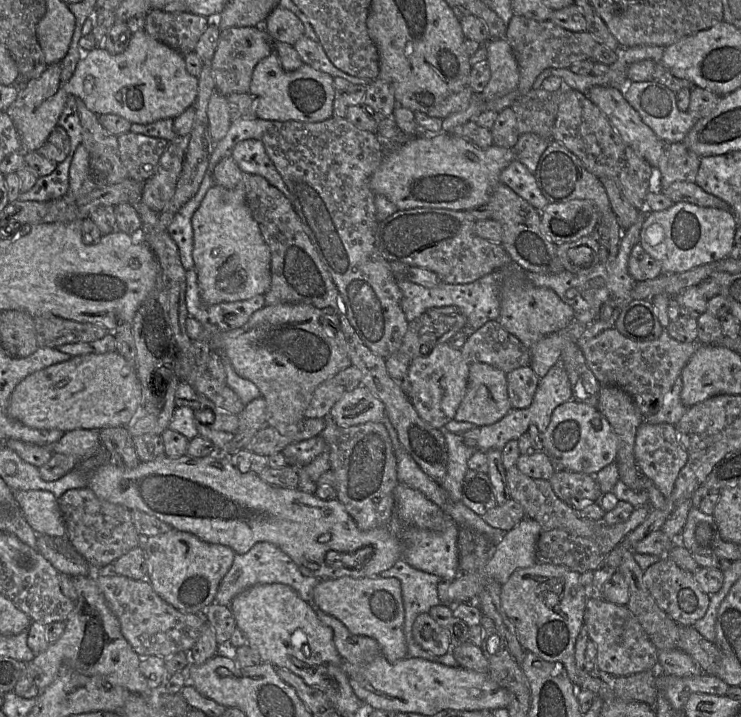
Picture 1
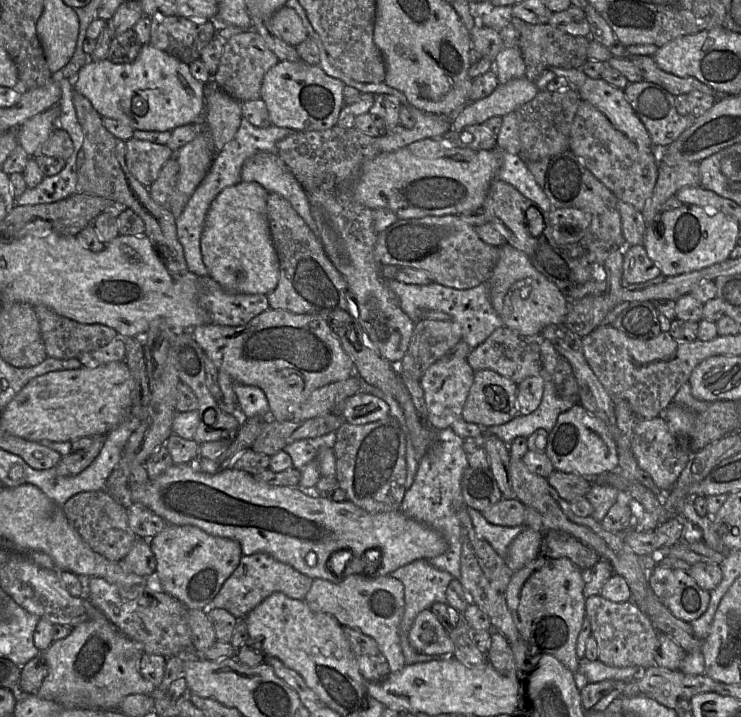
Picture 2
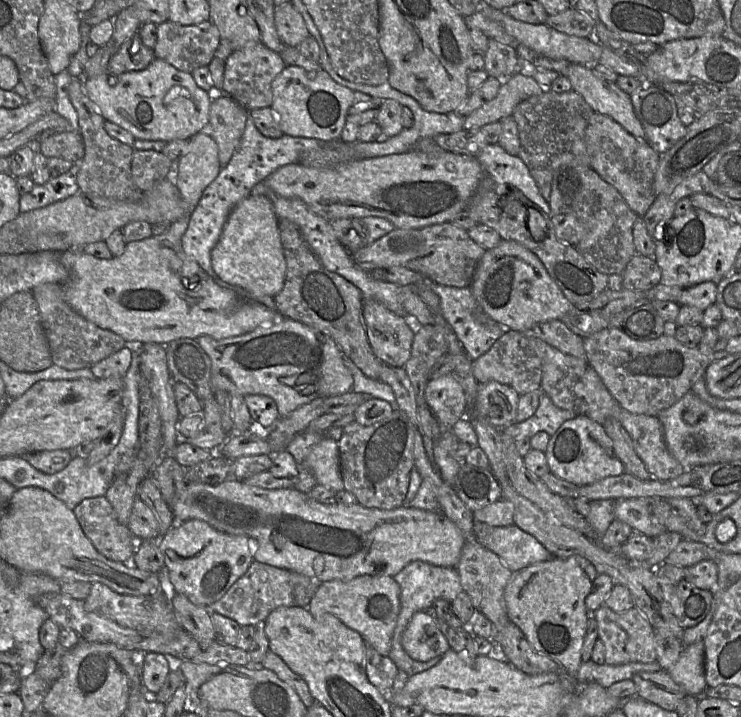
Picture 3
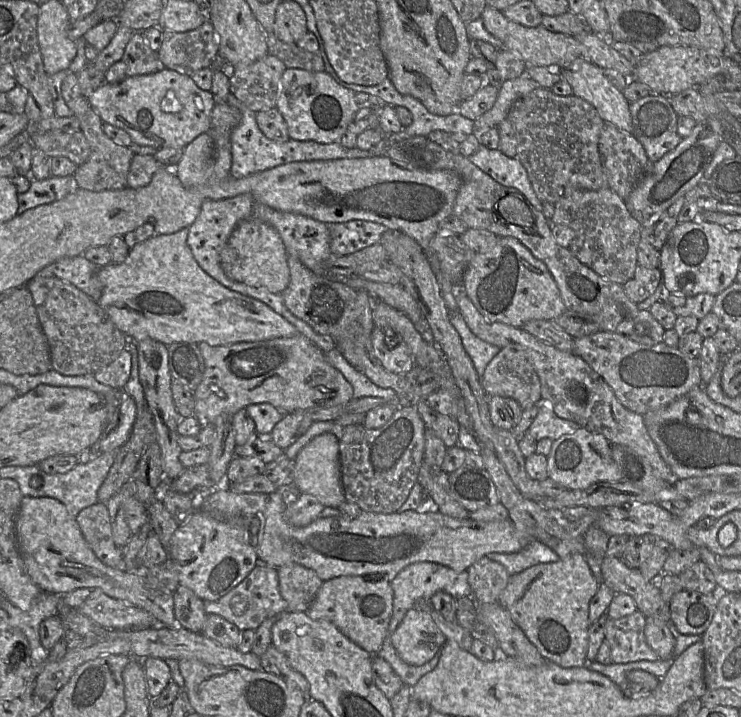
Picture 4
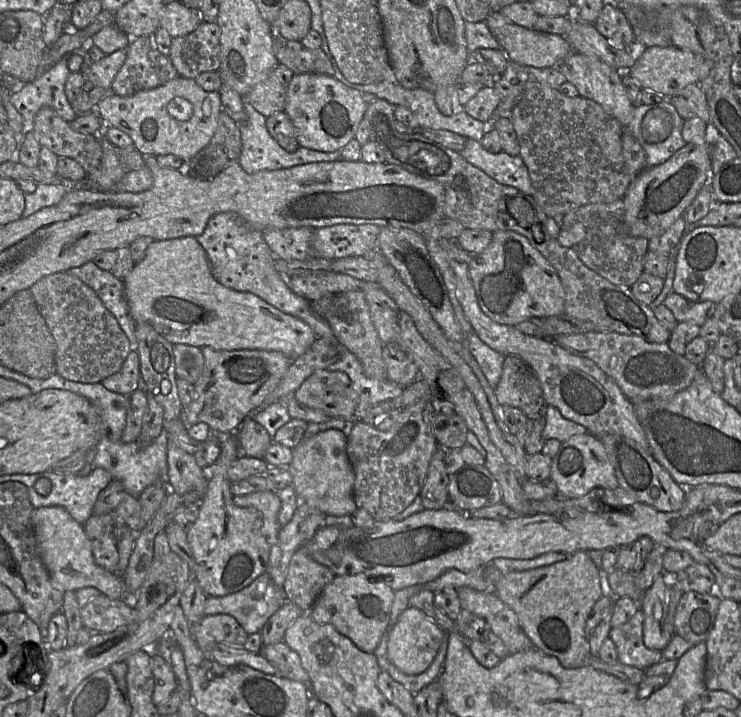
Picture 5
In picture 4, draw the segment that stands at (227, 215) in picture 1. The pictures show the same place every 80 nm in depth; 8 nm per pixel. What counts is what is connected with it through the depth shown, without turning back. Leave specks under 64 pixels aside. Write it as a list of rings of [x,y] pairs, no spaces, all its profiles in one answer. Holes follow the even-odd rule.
[[[255,219],[244,220],[233,230],[221,251],[220,264],[230,279],[265,288],[275,294],[281,294],[290,279],[287,253],[279,232],[273,226]]]

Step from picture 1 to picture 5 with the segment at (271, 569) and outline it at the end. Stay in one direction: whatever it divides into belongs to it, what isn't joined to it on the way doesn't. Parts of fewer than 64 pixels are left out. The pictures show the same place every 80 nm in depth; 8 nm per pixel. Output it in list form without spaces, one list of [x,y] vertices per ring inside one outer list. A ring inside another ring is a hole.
[[[265,572],[237,592],[222,597],[209,596],[204,616],[227,614],[234,617],[248,635],[260,633],[267,620],[285,601],[282,589]]]

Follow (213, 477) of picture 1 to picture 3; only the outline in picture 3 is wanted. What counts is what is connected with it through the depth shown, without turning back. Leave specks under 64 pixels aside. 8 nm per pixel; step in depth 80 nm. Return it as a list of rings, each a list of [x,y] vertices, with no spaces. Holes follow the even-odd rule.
[[[232,477],[215,485],[187,483],[180,498],[171,506],[171,510],[177,522],[200,519],[218,531],[244,535],[248,537],[254,560],[297,572],[320,582],[348,581],[361,575],[393,577],[414,561],[454,568],[460,560],[465,543],[463,532],[442,512],[409,506],[381,510],[366,508],[359,503],[351,505],[338,504],[334,501],[322,503],[295,488],[264,489],[250,486]]]

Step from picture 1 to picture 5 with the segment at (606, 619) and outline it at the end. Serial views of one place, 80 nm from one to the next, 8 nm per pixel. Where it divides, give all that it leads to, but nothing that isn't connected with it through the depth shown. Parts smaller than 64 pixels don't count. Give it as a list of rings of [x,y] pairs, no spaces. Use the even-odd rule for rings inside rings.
[[[641,609],[626,623],[612,627],[609,638],[614,642],[618,662],[642,670],[659,663],[663,659],[662,651],[651,650],[643,641],[644,613]]]

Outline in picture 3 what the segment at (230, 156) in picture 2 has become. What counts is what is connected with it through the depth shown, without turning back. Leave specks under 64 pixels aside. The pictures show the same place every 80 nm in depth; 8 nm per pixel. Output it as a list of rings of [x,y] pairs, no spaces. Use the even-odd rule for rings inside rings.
[[[248,111],[245,128],[238,147],[228,164],[220,169],[218,176],[203,191],[197,205],[189,215],[188,226],[181,240],[186,255],[196,261],[216,284],[234,291],[251,302],[262,304],[272,311],[276,310],[274,297],[255,295],[219,279],[211,265],[211,251],[217,244],[227,218],[236,204],[250,195],[253,188],[275,170],[287,164],[298,163],[303,152],[318,147],[321,144],[320,142],[321,140],[314,138],[294,137],[286,134],[279,138],[266,137],[257,129]]]

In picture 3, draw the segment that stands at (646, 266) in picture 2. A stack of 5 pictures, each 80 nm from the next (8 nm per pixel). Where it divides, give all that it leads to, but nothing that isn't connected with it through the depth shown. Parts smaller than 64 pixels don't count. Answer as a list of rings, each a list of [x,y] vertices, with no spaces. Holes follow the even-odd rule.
[[[635,254],[621,275],[620,287],[631,291],[647,291],[661,282],[661,269],[654,259]]]

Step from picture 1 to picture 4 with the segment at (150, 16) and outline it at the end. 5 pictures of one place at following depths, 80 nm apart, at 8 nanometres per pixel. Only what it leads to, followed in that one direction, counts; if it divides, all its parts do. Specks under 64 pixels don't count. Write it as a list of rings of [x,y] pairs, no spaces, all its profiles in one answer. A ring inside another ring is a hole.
[[[207,20],[198,28],[186,32],[163,30],[162,45],[157,53],[166,68],[192,76],[198,70],[212,68],[217,60],[218,51],[218,38],[215,29],[212,23]]]

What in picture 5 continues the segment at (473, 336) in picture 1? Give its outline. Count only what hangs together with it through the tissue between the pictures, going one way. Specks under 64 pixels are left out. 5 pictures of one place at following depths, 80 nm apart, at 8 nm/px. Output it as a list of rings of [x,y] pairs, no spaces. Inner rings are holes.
[[[504,357],[502,375],[494,390],[501,405],[521,409],[528,419],[543,416],[547,404],[541,383],[520,357]]]

